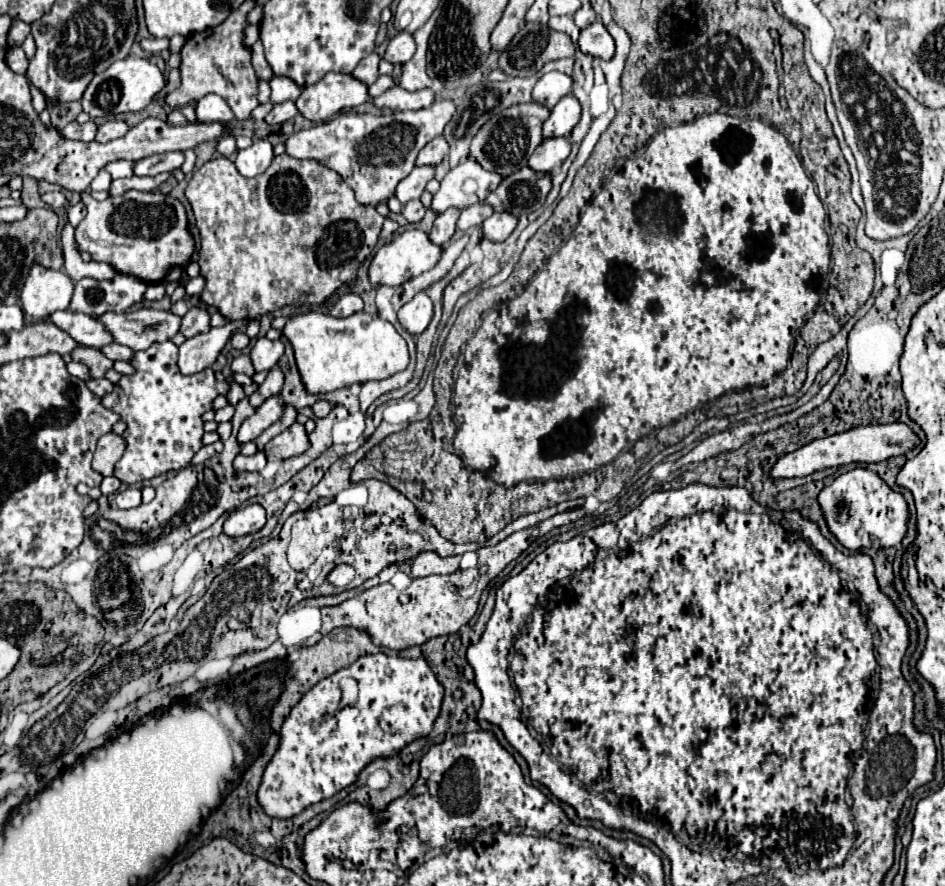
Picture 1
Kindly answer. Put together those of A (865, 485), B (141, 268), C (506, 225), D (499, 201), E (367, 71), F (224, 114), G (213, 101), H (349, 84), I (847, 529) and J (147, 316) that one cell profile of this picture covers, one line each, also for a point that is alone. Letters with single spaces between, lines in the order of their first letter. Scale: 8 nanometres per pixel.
A I
B
C
D
E
F G
H
J

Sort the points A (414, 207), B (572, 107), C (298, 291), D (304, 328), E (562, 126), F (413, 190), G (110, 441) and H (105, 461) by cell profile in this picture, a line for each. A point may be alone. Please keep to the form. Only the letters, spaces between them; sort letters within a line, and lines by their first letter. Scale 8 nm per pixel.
A
B E
C
D
F
G H

